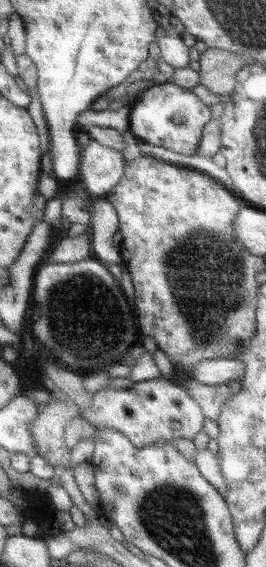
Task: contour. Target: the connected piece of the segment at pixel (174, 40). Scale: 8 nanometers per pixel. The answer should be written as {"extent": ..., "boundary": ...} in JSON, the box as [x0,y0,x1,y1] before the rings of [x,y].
{"extent":[157,20,190,69],"boundary":[[[172,20],[167,29],[161,30],[157,39],[161,57],[174,69],[190,65],[189,47],[183,42],[182,27]]]}

